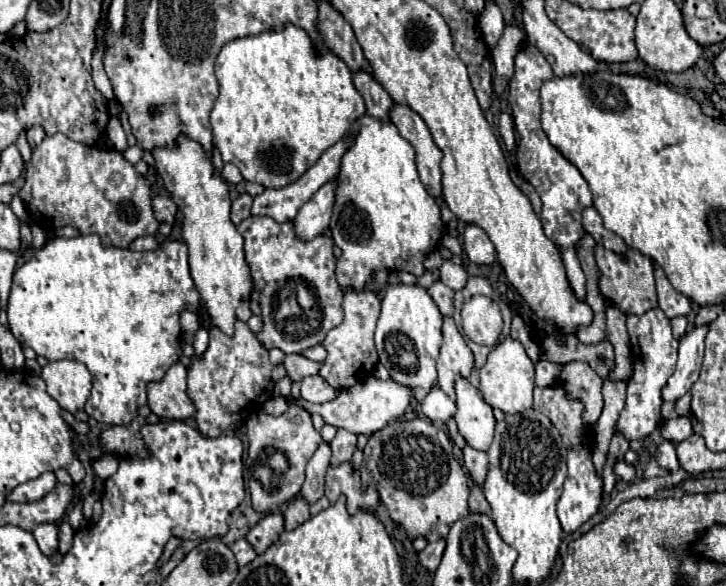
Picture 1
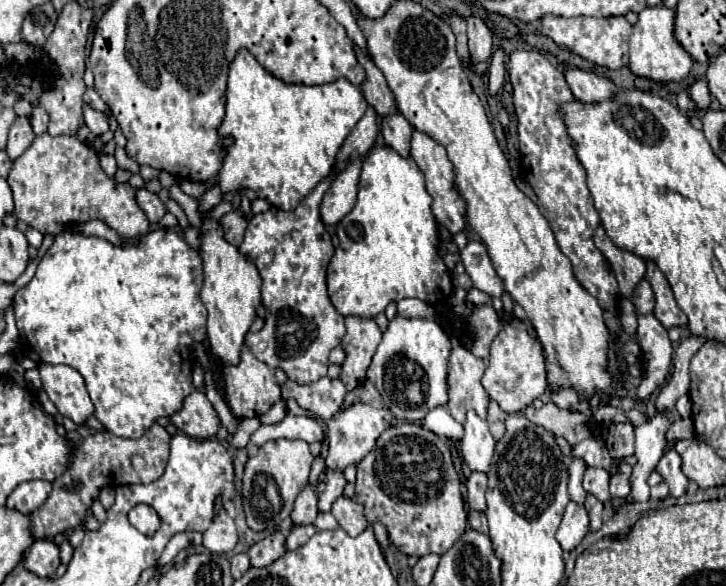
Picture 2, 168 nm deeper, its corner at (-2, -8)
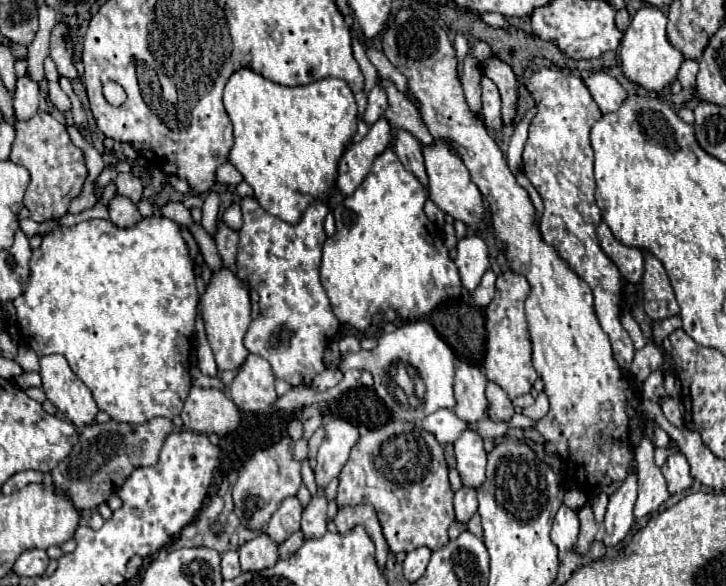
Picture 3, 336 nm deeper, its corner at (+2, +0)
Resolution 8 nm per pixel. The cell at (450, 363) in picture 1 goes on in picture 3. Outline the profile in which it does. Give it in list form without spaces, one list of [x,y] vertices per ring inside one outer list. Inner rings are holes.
[[[457,363],[455,369],[455,399],[457,405],[453,407],[455,415],[463,421],[477,421],[487,411],[487,397],[485,397],[485,383],[487,377],[469,363]]]

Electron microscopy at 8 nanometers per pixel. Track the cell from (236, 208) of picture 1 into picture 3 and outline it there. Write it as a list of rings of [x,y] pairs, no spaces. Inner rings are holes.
[[[219,221],[219,231],[215,235],[215,245],[217,245],[217,251],[223,259],[223,267],[227,267],[233,273],[237,271],[237,267],[235,267],[237,243],[239,243],[239,235],[233,229],[229,229],[223,221]]]

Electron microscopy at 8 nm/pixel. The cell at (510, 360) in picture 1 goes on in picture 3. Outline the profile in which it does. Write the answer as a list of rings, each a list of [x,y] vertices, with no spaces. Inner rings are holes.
[[[507,267],[497,277],[493,301],[485,307],[485,319],[487,319],[485,375],[489,381],[497,383],[509,395],[509,399],[529,393],[539,377],[531,365],[531,339],[529,339],[529,329],[527,329],[527,319],[523,309],[527,295],[529,295],[527,279],[521,273]]]

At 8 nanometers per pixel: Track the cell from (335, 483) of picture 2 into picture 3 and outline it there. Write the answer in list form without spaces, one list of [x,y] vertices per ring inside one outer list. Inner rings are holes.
[[[319,489],[319,497],[313,497],[311,503],[305,507],[301,531],[305,539],[313,539],[327,533],[327,501],[323,497],[323,489]]]

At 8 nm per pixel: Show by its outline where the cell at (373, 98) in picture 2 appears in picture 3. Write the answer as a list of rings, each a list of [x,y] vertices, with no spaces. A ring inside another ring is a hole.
[[[381,79],[379,85],[387,91],[389,97],[389,107],[385,111],[385,117],[389,119],[393,129],[409,131],[421,145],[435,145],[435,139],[427,131],[417,107],[401,91],[397,91],[397,87],[391,81]]]

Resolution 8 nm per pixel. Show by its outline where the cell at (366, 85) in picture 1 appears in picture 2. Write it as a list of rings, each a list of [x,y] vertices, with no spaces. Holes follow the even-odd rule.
[[[391,113],[381,117],[381,135],[389,147],[399,151],[399,155],[409,155],[413,127],[401,113]]]

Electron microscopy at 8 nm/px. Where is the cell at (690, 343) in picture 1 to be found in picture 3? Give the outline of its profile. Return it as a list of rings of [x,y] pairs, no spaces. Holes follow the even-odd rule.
[[[629,473],[617,493],[611,495],[605,511],[605,537],[601,539],[605,547],[619,545],[633,527],[633,505],[637,499],[637,473]]]

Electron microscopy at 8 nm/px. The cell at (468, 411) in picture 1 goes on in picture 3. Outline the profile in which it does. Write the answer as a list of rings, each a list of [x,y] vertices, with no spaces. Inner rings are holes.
[[[465,431],[459,441],[455,441],[455,459],[463,485],[479,489],[485,479],[487,453],[483,449],[483,439],[475,431]]]

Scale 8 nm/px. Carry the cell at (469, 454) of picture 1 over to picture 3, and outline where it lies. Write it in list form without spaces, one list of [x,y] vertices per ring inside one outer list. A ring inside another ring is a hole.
[[[393,421],[361,435],[339,473],[337,507],[367,503],[375,507],[383,535],[393,553],[409,553],[417,547],[435,551],[449,541],[447,529],[455,519],[467,525],[471,515],[477,513],[477,491],[461,487],[453,499],[443,447],[437,439],[417,423]]]

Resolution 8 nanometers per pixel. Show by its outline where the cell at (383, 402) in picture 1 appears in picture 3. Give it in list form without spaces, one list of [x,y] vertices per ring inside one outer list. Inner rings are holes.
[[[331,417],[327,421],[325,437],[317,451],[317,467],[313,469],[317,487],[327,487],[329,481],[341,473],[349,451],[357,443],[357,439],[359,429],[349,421],[339,417]]]

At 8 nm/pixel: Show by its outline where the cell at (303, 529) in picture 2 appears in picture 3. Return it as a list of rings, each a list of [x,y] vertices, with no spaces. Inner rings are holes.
[[[297,531],[297,533],[293,533],[285,543],[279,545],[279,555],[281,555],[281,559],[287,559],[287,555],[293,555],[301,545],[303,545],[303,533]]]

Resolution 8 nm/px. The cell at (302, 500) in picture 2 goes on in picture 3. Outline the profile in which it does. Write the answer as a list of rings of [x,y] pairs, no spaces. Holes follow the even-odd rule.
[[[287,497],[281,507],[273,513],[269,525],[265,527],[265,533],[275,539],[277,545],[281,545],[289,535],[299,531],[299,521],[301,521],[303,507],[297,501],[297,497]]]

